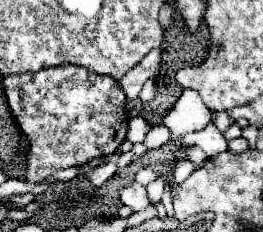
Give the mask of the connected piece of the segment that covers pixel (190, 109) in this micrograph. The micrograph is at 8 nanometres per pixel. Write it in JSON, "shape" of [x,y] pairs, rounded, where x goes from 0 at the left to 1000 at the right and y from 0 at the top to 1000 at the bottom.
{"shape":[[[703,384],[658,470],[627,496],[612,539],[643,547],[658,582],[650,599],[658,616],[673,616],[673,599],[703,591],[711,573],[772,556],[802,522],[802,496],[802,470],[772,444],[757,401],[734,384]]]}

